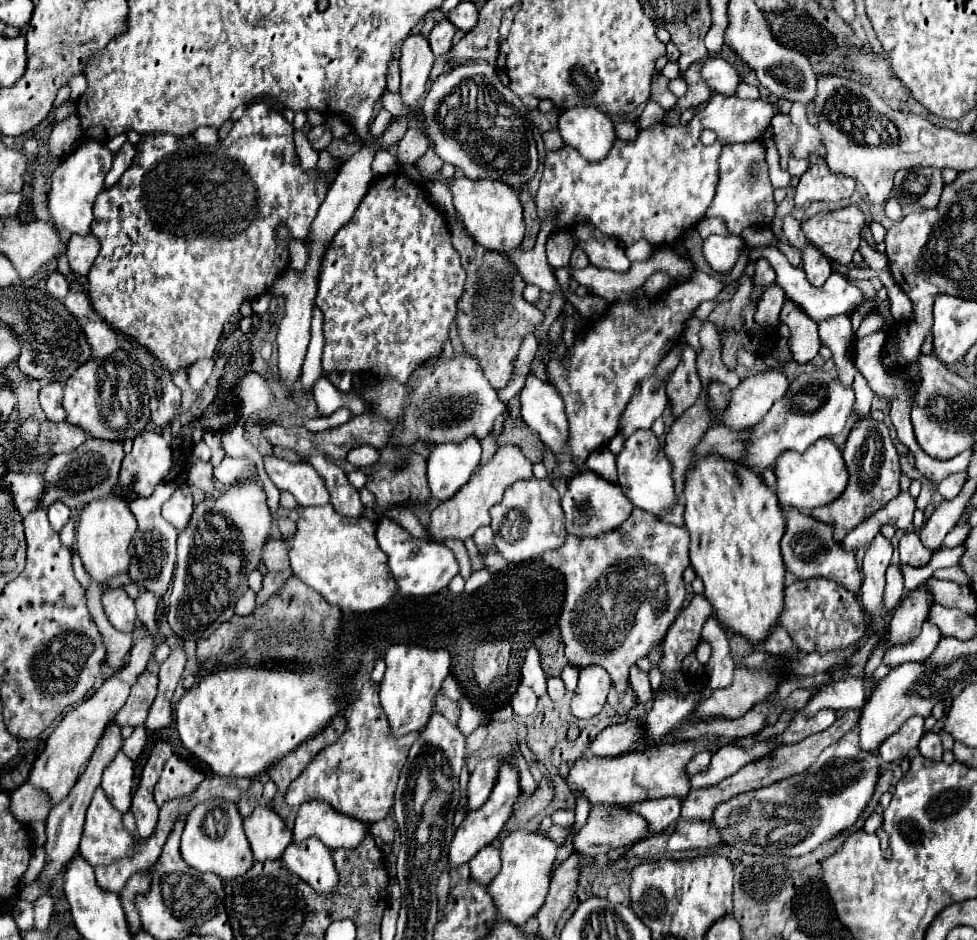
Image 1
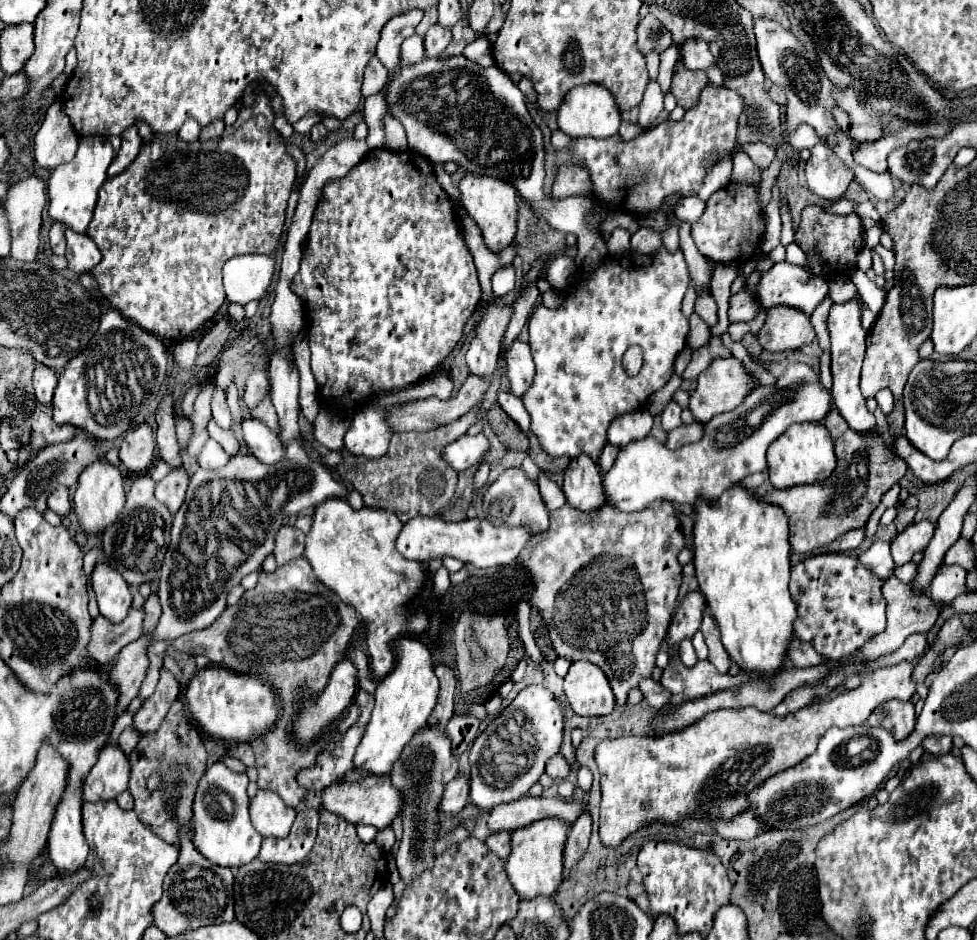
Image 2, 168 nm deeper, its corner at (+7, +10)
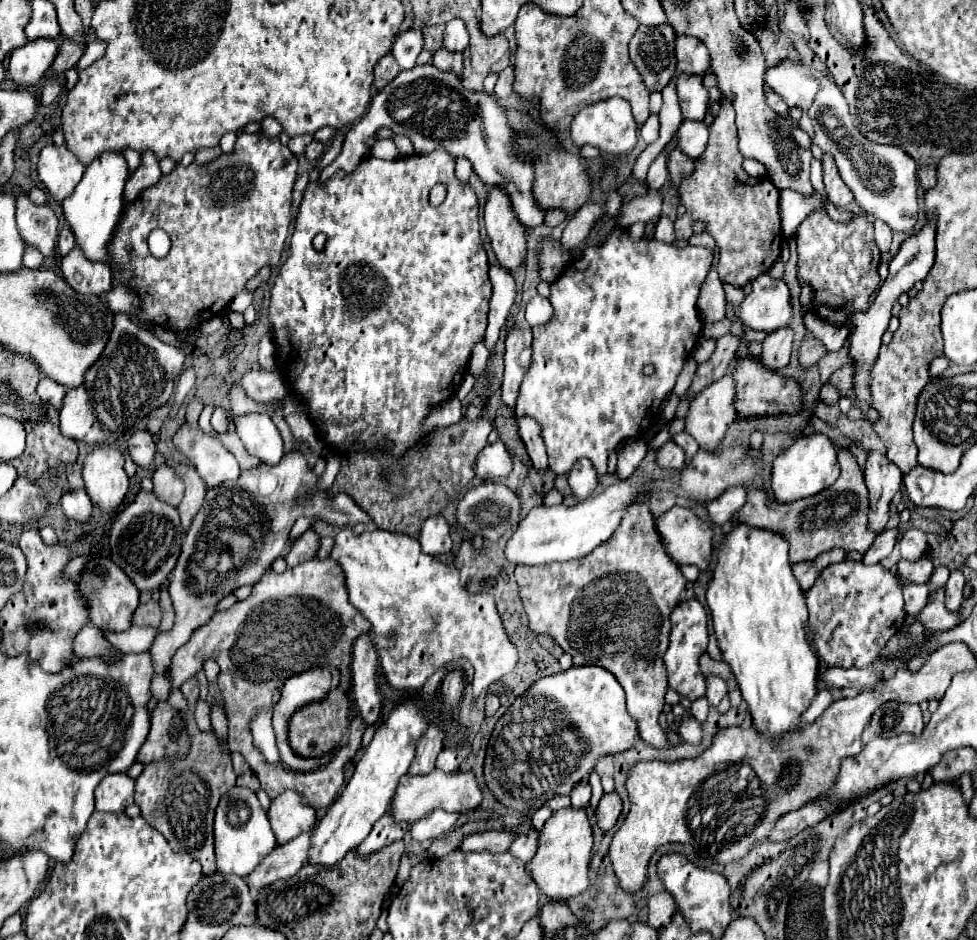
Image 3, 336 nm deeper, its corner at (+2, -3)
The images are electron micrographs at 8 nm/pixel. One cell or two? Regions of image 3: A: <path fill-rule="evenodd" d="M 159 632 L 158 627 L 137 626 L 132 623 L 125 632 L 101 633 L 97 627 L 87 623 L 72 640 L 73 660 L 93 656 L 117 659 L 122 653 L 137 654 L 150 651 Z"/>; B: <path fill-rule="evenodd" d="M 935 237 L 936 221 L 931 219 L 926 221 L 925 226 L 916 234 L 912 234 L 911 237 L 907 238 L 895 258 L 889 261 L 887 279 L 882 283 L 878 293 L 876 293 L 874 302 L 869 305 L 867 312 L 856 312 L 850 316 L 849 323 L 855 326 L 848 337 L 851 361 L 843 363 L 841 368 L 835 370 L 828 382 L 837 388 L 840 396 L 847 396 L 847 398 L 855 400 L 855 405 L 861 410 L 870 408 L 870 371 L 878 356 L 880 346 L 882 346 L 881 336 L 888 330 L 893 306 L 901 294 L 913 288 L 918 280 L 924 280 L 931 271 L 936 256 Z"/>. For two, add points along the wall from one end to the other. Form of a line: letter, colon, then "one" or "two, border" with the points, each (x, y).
A: two, border (104, 633), (104, 637), (116, 649), (122, 652)
B: two, border (851, 360), (854, 367), (853, 390), (855, 392), (855, 399)

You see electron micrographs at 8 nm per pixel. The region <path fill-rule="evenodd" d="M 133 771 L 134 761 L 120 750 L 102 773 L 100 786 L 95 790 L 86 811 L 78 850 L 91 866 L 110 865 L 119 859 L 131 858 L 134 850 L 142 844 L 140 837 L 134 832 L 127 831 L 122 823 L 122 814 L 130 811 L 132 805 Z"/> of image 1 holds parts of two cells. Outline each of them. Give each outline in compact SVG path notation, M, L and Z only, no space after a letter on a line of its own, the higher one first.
M120 750L102 773L101 790L121 814L130 811L132 805L133 771L134 761Z
M98 786L86 811L82 839L79 844L80 854L91 866L110 865L119 859L133 857L134 850L141 846L142 840L134 832L129 832L122 823L122 814L114 808Z

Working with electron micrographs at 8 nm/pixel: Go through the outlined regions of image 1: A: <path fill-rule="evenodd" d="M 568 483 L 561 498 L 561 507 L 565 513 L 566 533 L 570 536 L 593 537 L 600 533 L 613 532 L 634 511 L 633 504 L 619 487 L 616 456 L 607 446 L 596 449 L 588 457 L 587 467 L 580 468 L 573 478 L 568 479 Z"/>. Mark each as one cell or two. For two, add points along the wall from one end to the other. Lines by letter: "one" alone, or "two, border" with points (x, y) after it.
A: two, border (587, 468), (590, 468), (606, 480), (617, 483)

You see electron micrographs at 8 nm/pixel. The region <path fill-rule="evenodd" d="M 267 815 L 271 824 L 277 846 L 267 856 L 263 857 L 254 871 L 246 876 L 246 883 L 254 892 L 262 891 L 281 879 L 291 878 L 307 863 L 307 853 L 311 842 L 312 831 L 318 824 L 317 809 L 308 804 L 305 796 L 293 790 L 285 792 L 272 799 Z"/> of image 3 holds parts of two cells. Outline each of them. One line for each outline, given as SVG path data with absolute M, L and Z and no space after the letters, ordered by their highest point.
M285 790L272 799L270 805L267 815L277 845L287 844L299 834L313 830L318 824L317 809L295 790Z
M312 829L287 842L275 846L263 857L254 871L246 876L246 883L254 892L262 891L281 879L291 878L307 863L307 853L311 842Z

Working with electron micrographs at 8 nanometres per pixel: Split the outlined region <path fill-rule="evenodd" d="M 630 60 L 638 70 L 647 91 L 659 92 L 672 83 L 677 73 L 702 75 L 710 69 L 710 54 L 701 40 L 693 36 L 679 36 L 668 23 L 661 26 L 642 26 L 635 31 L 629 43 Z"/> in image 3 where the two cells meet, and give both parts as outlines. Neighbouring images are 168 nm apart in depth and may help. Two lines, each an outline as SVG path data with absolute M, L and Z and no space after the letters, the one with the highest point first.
M666 23L661 26L640 25L630 40L630 60L650 93L661 93L678 73L675 38L674 29Z
M676 35L675 57L678 73L702 75L710 69L710 54L707 47L693 36Z

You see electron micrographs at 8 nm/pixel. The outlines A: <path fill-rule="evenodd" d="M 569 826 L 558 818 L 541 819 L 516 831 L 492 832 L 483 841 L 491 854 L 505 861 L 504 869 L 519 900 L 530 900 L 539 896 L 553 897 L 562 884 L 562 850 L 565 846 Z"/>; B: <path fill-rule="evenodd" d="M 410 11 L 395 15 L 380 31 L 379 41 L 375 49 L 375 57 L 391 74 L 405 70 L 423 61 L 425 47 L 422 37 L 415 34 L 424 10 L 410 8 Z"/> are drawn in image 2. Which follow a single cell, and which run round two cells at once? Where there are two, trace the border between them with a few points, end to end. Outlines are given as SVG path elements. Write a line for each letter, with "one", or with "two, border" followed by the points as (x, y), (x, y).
A: two, border (511, 834), (509, 841), (510, 849), (505, 860)
B: two, border (414, 34), (406, 37), (400, 44), (397, 68)

